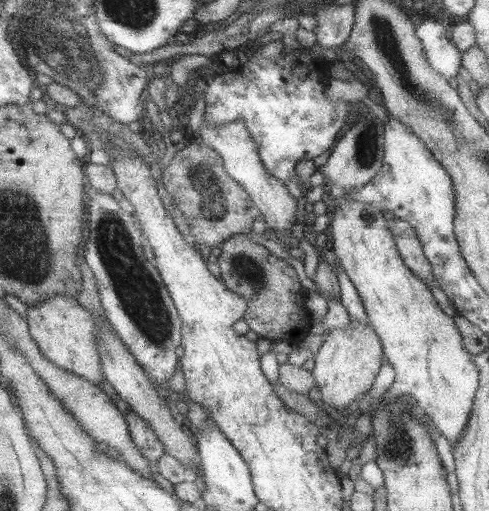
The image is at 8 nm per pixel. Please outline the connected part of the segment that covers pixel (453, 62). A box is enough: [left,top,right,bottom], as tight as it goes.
[415,17,461,81]

